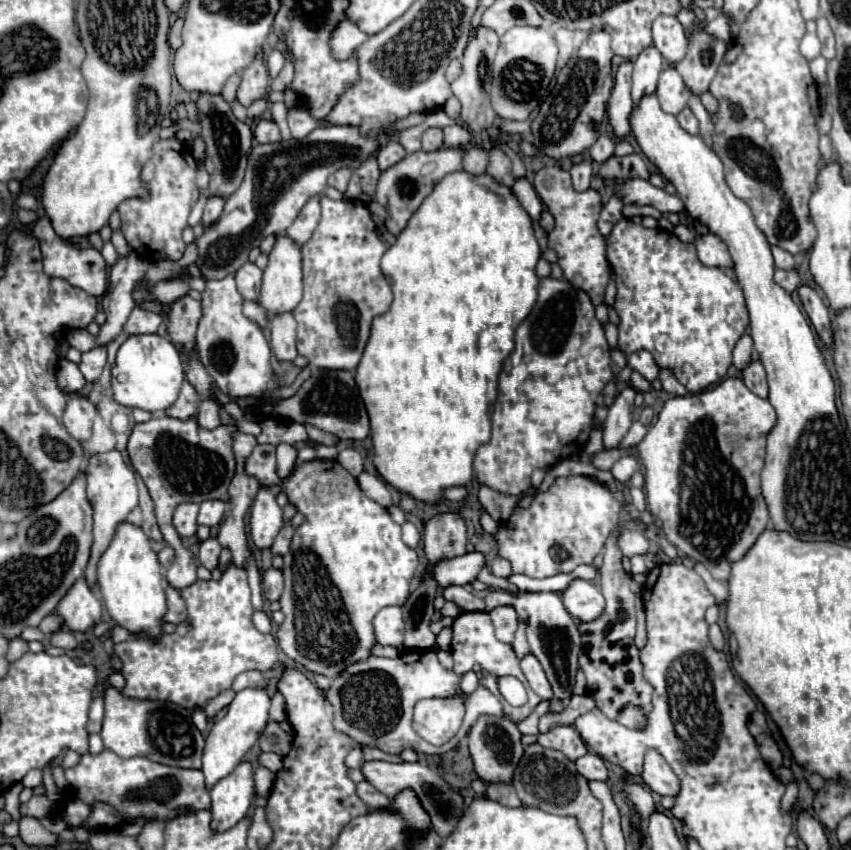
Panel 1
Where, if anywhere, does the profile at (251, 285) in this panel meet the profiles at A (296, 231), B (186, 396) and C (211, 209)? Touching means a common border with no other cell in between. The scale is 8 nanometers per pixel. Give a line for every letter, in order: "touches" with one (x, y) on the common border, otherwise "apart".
A: apart
B: apart
C: apart

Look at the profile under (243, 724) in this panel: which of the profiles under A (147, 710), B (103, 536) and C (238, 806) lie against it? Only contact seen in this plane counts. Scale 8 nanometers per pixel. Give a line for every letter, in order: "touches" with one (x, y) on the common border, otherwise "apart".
A: touches (202, 750)
B: apart
C: touches (227, 775)

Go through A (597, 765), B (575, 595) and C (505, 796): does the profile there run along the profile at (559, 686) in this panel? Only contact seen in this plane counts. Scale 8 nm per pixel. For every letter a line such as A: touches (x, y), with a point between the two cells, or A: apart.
A: apart
B: touches (566, 609)
C: apart

